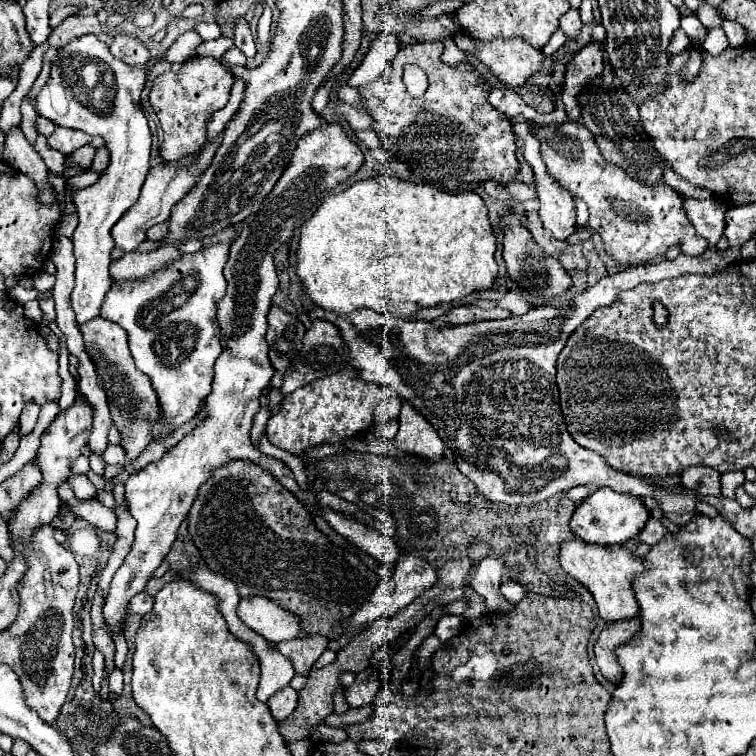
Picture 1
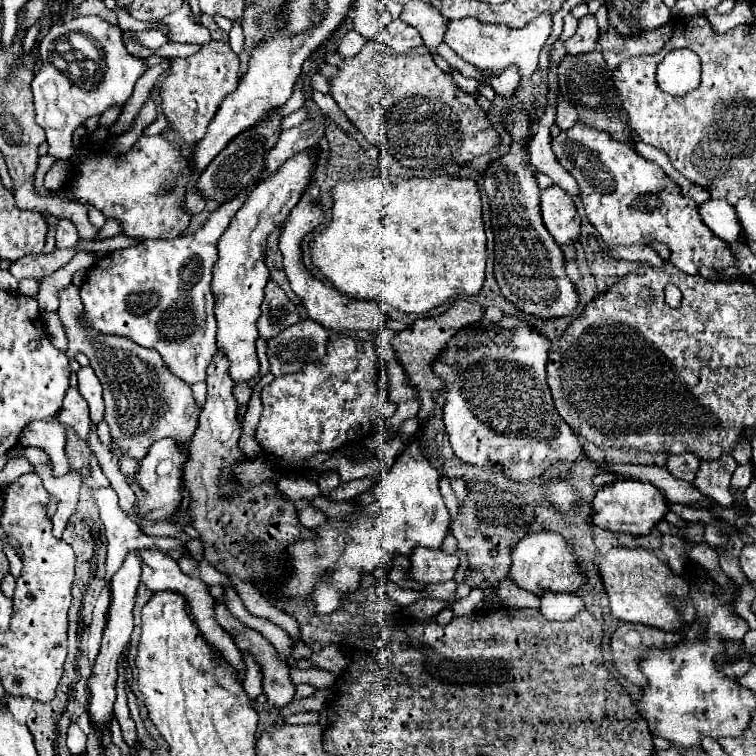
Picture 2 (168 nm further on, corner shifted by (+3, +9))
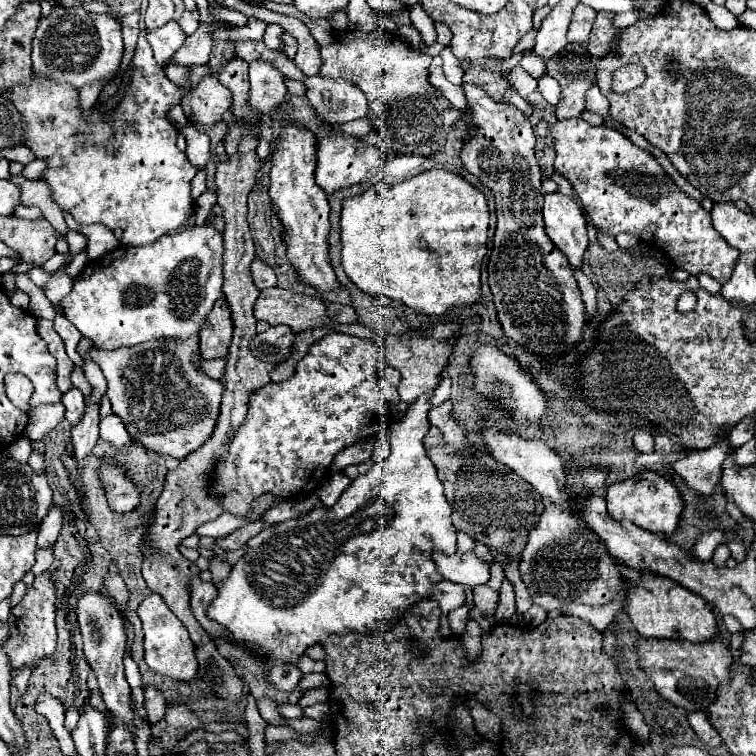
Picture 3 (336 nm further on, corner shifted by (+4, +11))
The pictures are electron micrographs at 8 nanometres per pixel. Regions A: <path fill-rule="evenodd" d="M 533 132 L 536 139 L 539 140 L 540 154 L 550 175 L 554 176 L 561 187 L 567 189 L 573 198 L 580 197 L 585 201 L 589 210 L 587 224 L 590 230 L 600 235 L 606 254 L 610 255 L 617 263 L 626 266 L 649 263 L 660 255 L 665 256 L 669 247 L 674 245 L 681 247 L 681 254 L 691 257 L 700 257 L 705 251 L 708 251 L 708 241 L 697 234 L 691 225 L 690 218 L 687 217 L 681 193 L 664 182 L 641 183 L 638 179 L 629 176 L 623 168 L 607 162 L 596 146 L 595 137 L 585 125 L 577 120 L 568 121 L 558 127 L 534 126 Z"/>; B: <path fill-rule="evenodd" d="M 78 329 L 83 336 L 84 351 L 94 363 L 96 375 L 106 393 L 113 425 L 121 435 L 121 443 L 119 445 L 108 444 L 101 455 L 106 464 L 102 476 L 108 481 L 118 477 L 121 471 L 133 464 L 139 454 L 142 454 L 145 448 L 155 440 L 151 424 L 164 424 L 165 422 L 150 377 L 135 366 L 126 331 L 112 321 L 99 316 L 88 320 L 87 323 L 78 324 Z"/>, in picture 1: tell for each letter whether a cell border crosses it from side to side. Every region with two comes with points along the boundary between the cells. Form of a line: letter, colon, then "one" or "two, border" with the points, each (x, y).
A: one
B: two, border (119, 444), (124, 452), (123, 460), (106, 465)

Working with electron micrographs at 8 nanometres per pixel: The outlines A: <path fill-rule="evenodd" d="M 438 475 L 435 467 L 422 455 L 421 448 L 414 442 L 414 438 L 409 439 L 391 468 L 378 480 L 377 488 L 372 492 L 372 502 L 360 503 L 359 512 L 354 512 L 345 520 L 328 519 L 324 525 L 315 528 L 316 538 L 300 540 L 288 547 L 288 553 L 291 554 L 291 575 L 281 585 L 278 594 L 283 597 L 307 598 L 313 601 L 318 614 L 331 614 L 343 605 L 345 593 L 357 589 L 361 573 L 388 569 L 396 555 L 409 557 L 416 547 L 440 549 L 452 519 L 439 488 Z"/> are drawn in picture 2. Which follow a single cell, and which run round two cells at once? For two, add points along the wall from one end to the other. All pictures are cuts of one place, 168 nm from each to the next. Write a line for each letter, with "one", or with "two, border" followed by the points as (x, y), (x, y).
A: one

